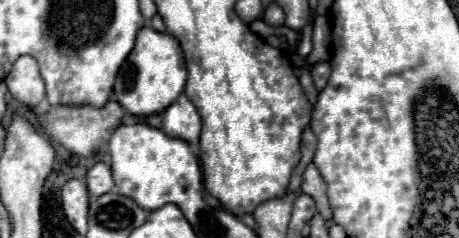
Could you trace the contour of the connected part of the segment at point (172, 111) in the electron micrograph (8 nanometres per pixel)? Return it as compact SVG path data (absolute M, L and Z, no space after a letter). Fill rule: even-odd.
M182 93L164 113L162 113L162 129L172 137L184 137L190 145L198 143L202 121L192 105L192 101Z

